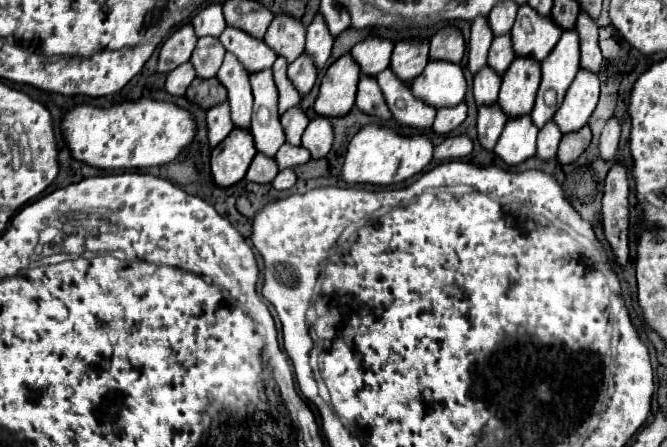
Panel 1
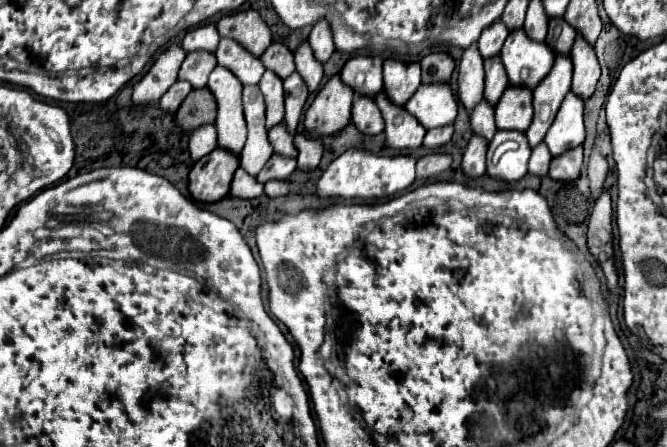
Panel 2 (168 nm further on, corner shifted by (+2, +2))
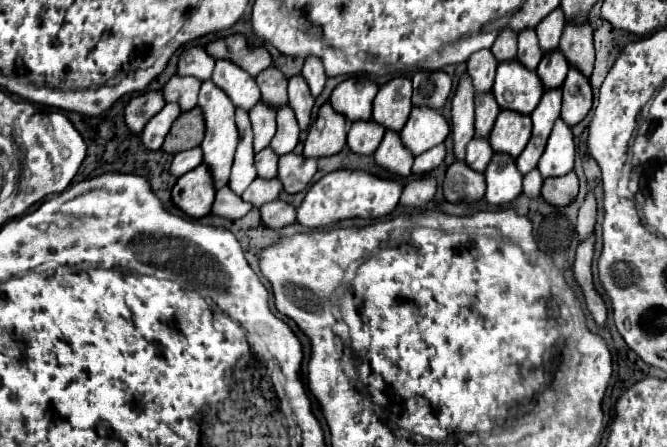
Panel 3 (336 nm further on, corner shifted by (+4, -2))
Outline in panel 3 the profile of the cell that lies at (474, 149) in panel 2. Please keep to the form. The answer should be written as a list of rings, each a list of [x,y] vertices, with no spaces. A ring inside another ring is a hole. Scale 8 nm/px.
[[[455,162],[447,168],[443,180],[443,196],[451,204],[475,204],[485,196],[485,178],[475,174],[475,170],[469,170],[465,162]]]

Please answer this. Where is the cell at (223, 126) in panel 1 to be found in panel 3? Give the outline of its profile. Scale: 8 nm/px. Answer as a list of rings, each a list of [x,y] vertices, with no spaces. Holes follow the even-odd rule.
[[[199,148],[179,152],[179,154],[173,156],[173,162],[171,162],[171,170],[169,170],[169,174],[175,176],[175,178],[179,178],[179,176],[187,174],[189,170],[197,168],[201,162],[203,162],[203,158],[201,158],[201,154],[199,154]]]

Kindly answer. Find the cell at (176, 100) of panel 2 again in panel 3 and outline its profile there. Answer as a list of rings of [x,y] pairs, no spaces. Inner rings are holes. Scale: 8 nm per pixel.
[[[165,106],[157,116],[153,116],[141,136],[141,142],[145,146],[145,150],[159,150],[163,146],[163,140],[171,128],[171,124],[177,120],[177,116],[181,114],[179,106]]]

